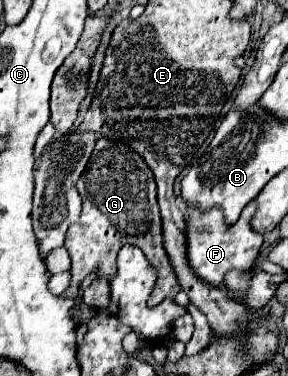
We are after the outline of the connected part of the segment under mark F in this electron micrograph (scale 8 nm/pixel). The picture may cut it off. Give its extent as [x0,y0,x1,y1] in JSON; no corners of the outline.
[187,199,263,293]

